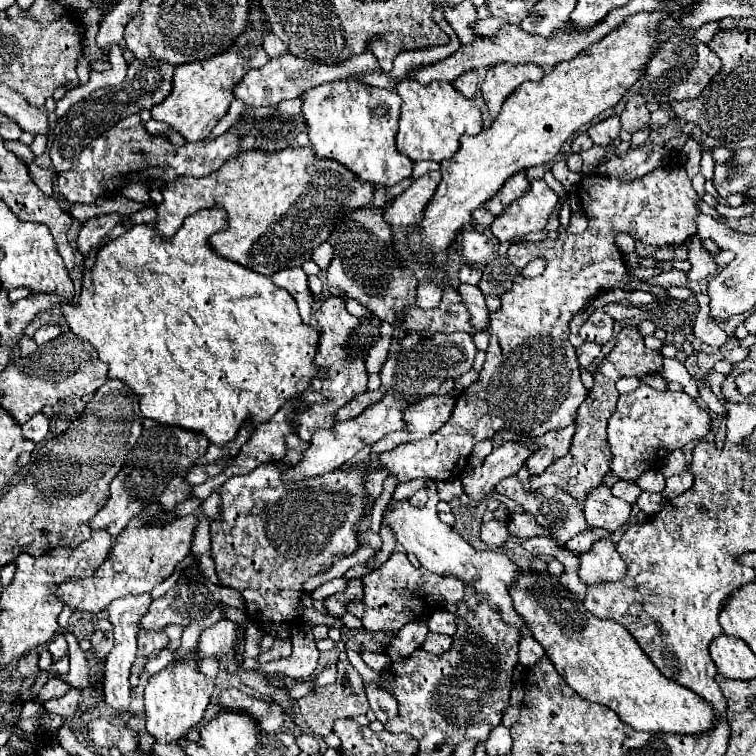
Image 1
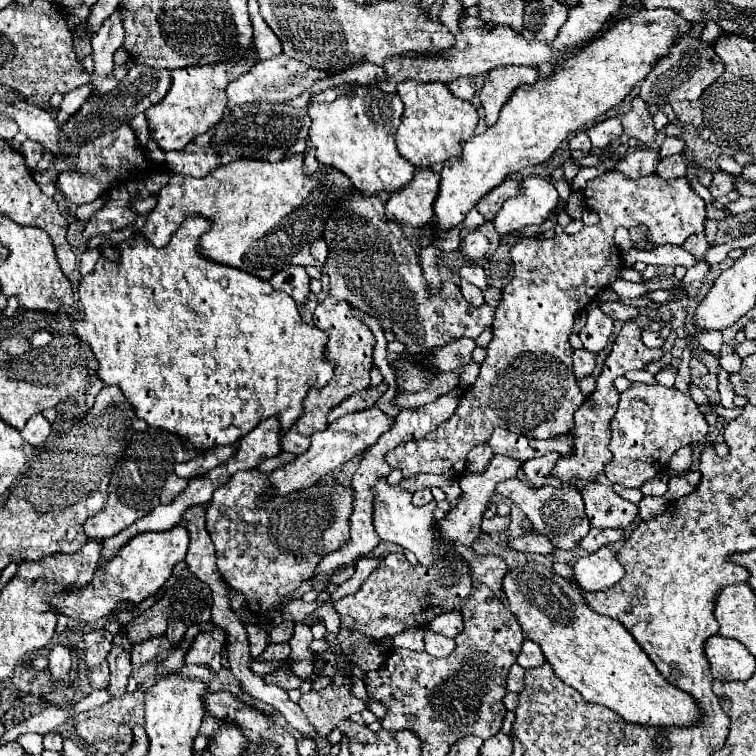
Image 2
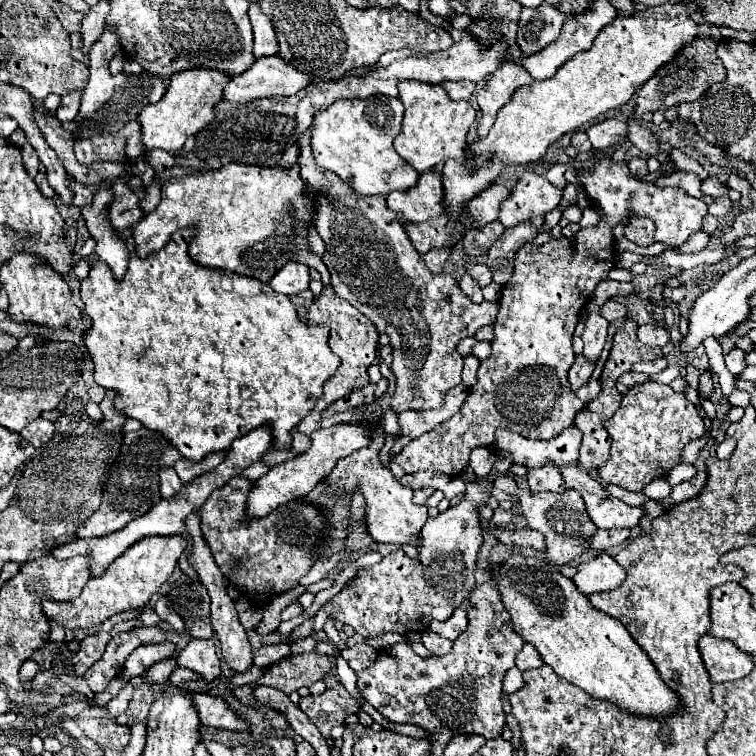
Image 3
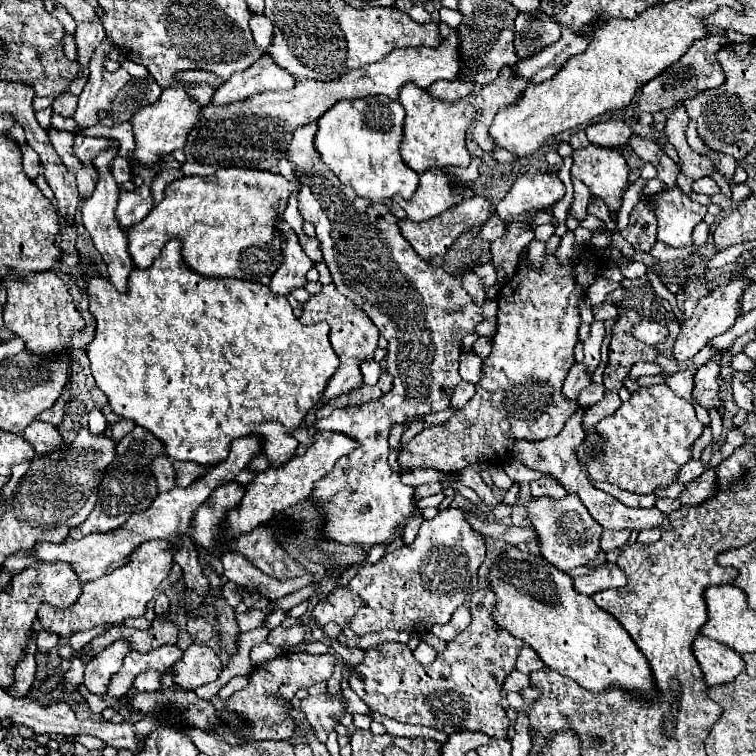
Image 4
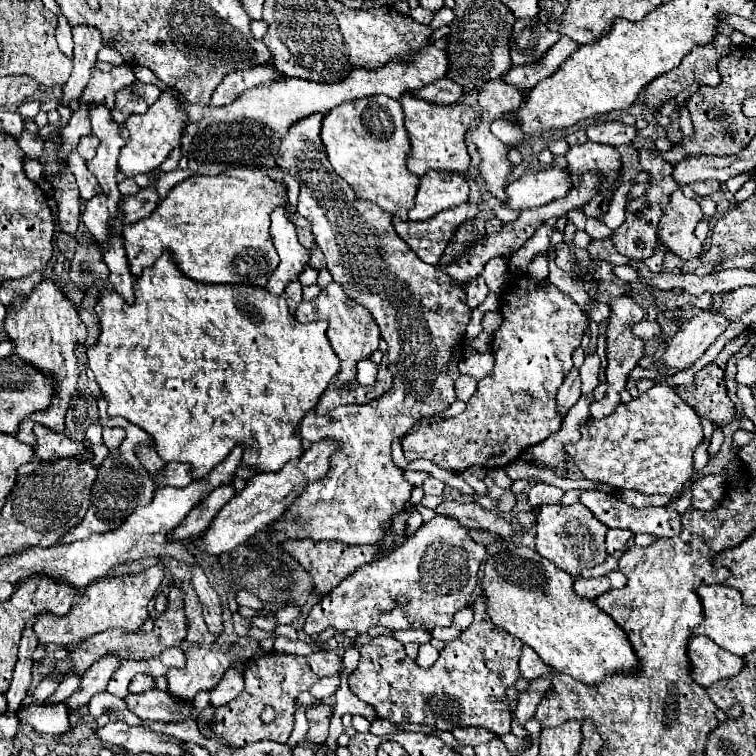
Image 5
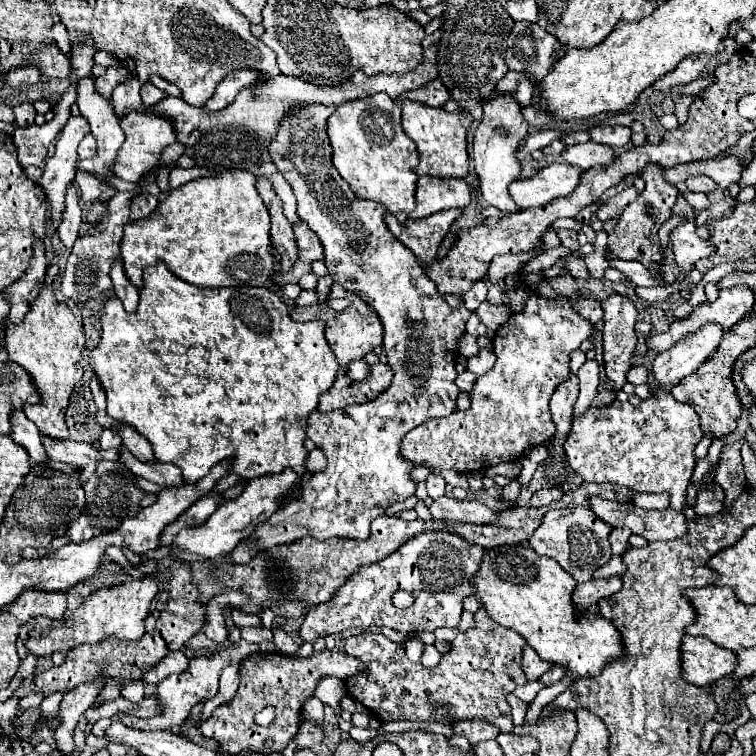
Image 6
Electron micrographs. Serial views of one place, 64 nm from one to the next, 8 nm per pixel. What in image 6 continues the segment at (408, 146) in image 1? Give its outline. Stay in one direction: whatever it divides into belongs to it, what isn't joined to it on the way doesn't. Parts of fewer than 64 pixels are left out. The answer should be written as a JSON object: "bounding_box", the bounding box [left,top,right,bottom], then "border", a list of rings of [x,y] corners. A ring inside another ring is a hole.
{"bounding_box":[402,100,472,178],"border":[[[412,100],[402,102],[402,128],[416,142],[420,152],[420,164],[416,168],[418,176],[436,178],[464,178],[468,174],[468,152],[466,134],[472,124],[472,116],[466,112],[450,114],[444,108],[430,108]]]}

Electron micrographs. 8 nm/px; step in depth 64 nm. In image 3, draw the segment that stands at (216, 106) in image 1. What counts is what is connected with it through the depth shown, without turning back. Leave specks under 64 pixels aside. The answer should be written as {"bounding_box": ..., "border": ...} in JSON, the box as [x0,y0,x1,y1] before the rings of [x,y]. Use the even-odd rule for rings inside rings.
{"bounding_box":[138,68,230,154],"border":[[[192,68],[182,70],[170,78],[166,94],[160,102],[144,106],[138,114],[138,124],[142,128],[142,148],[150,152],[154,148],[176,154],[188,136],[200,132],[214,118],[214,104],[222,100],[222,88],[228,84],[230,76],[220,70]]]}

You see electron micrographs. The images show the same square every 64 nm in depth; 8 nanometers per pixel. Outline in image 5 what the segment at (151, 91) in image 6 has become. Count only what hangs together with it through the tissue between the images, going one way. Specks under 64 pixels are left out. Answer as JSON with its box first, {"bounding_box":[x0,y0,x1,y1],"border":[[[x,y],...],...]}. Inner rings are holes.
{"bounding_box":[132,80,162,102],"border":[[[136,80],[132,86],[134,86],[134,92],[136,92],[138,96],[142,96],[144,100],[148,100],[148,102],[158,100],[158,96],[162,94],[156,86],[152,86],[152,84],[144,84],[144,82],[140,82],[140,80]]]}

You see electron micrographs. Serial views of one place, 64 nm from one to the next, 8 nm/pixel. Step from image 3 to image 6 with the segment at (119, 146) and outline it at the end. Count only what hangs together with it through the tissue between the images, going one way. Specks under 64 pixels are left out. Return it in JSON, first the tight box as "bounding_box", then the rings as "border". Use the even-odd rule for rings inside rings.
{"bounding_box":[78,134,94,158],"border":[[[86,134],[78,146],[78,156],[80,158],[92,158],[94,156],[94,136]]]}

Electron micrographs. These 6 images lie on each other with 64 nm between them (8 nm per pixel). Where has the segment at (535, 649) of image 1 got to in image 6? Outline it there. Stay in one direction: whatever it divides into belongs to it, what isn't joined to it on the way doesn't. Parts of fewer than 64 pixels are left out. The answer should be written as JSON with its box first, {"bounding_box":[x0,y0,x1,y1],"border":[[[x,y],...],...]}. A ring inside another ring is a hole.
{"bounding_box":[522,646,550,682],"border":[[[526,646],[524,648],[524,658],[522,658],[522,668],[526,672],[526,678],[532,682],[532,680],[538,680],[546,670],[550,670],[550,662],[542,660],[536,650],[532,646]]]}

